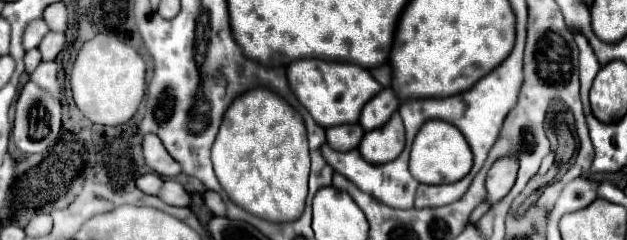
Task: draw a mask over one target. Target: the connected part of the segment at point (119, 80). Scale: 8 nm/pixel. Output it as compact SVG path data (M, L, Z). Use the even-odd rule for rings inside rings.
M98 34L88 40L72 68L70 88L78 110L94 124L118 126L126 124L138 110L146 90L146 62L128 44L116 38L116 34Z

